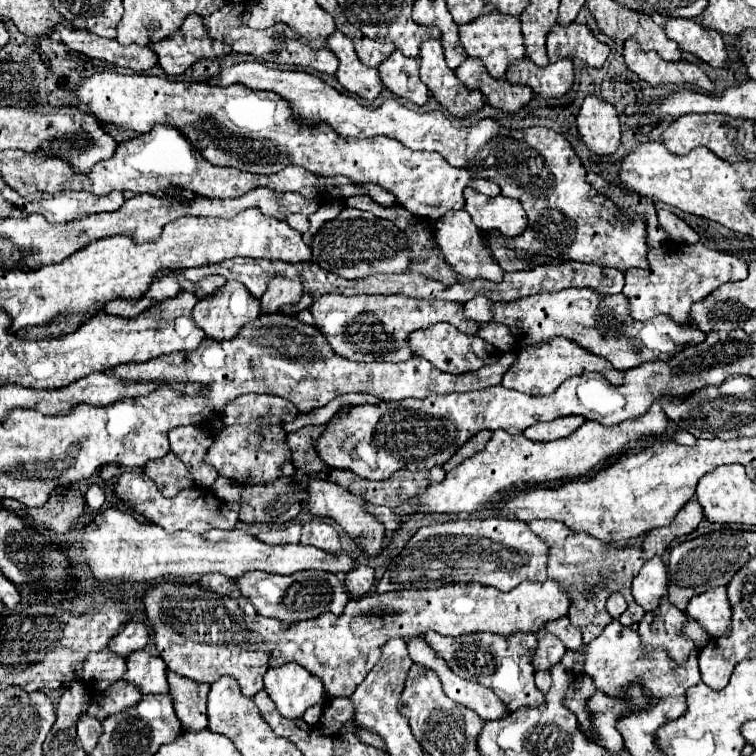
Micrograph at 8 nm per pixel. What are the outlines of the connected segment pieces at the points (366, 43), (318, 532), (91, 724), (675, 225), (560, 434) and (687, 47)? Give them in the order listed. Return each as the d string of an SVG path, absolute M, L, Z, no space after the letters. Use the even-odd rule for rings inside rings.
M353 33L351 35L353 43L355 43L355 51L359 55L359 59L367 65L367 67L377 67L381 65L381 61L391 55L391 51L395 49L391 43L381 43L377 39L369 39L361 33Z
M307 521L301 529L301 543L315 545L315 547L331 551L331 553L341 551L341 543L339 543L339 535L337 535L335 527L329 523L323 523L323 521Z
M81 715L79 723L77 723L77 735L79 735L79 741L83 745L83 751L87 755L95 749L101 733L103 733L103 725L101 725L99 719L93 719L89 715Z
M659 209L657 211L657 219L659 219L661 227L669 233L671 239L675 239L675 241L687 241L687 243L699 241L699 235L681 217L677 217L675 213Z
M571 415L571 417L559 417L555 421L547 421L547 423L535 423L531 427L527 427L523 431L523 435L529 441L555 441L555 439L563 439L569 437L577 427L581 427L581 423L585 423L583 417Z
M671 17L665 25L665 33L673 39L683 51L693 53L711 67L725 67L729 63L727 47L721 35L713 29L707 29L693 19L675 19Z

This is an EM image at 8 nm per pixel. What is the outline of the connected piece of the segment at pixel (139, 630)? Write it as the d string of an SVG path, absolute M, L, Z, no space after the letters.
M127 623L117 635L115 639L111 639L109 643L109 651L127 657L133 651L143 649L149 643L149 629L145 623Z

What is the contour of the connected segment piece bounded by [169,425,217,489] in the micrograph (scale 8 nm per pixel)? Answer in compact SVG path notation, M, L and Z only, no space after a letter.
M175 427L169 431L171 451L185 463L197 487L209 489L217 479L217 471L203 463L203 453L213 443L213 435L201 427Z

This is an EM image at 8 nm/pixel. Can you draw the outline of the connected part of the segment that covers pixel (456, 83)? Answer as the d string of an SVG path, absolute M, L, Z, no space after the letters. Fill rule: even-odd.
M425 39L425 43L421 43L419 61L421 61L421 81L427 83L431 95L443 107L447 107L451 115L465 117L471 111L481 109L483 95L479 91L463 87L455 71L447 67L439 39Z

